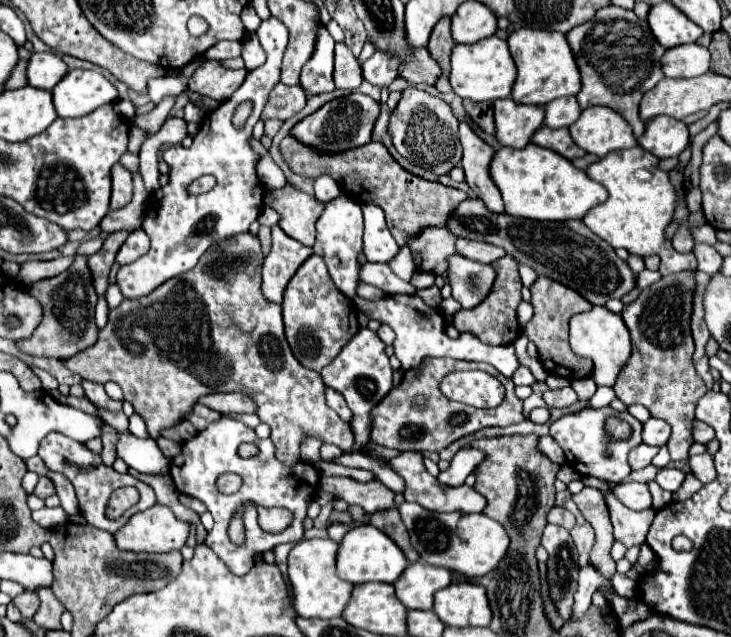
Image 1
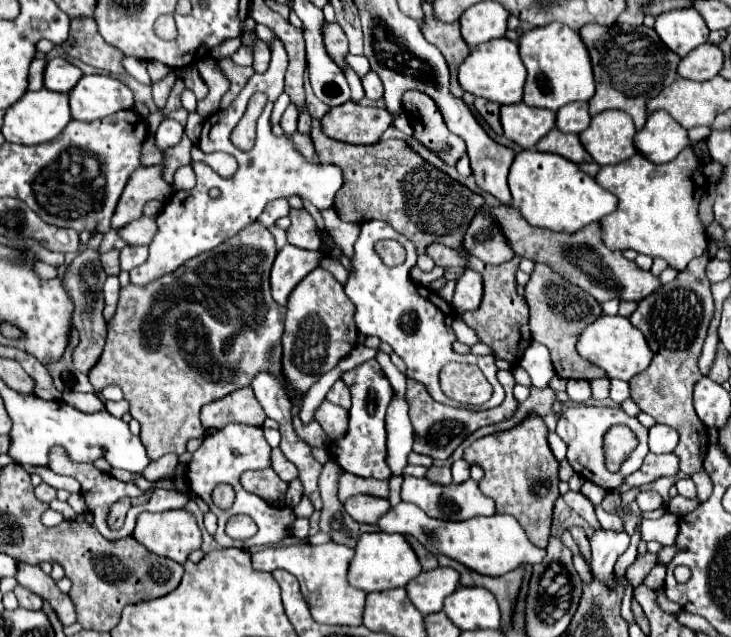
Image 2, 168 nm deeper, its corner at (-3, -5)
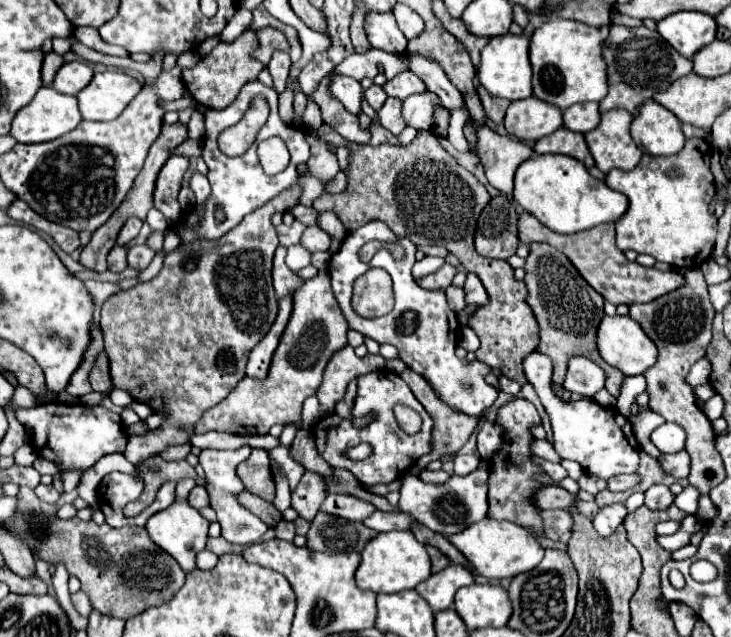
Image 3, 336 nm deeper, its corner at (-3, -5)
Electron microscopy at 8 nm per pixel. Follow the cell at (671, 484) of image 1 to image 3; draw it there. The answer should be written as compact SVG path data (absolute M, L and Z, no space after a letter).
M688 485L688 487L684 487L684 491L674 499L674 503L678 505L678 509L686 511L688 515L694 515L694 511L696 511L696 507L698 507L698 495L700 495L700 493L696 493L696 489L692 489L692 485Z

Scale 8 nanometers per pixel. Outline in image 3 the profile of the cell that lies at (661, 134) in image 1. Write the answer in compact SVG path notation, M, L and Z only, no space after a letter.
M652 99L640 105L640 115L632 121L632 139L648 155L674 155L686 141L682 123Z

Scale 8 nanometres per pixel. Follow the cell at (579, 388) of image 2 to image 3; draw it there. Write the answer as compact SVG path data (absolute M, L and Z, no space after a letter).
M572 357L568 363L568 373L564 379L564 389L570 393L594 397L604 387L604 371L586 357Z

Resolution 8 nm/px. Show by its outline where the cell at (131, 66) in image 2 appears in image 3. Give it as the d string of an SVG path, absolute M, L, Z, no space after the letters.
M78 27L78 29L74 31L74 37L76 37L80 43L84 43L84 45L88 45L88 47L100 51L100 53L118 55L118 57L130 57L130 53L128 53L126 49L122 49L122 47L114 47L114 45L106 45L104 41L100 41L100 35L98 35L96 29L90 29L90 27Z

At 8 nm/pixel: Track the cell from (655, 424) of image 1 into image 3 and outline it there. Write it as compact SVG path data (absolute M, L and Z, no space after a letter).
M664 423L664 425L660 425L658 429L652 431L650 439L660 453L676 453L676 451L684 449L686 433L676 423Z

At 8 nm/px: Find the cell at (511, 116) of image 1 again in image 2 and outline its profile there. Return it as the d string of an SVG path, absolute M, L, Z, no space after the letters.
M526 103L502 105L500 111L504 135L522 149L532 149L556 123L556 113L550 109L528 107Z

